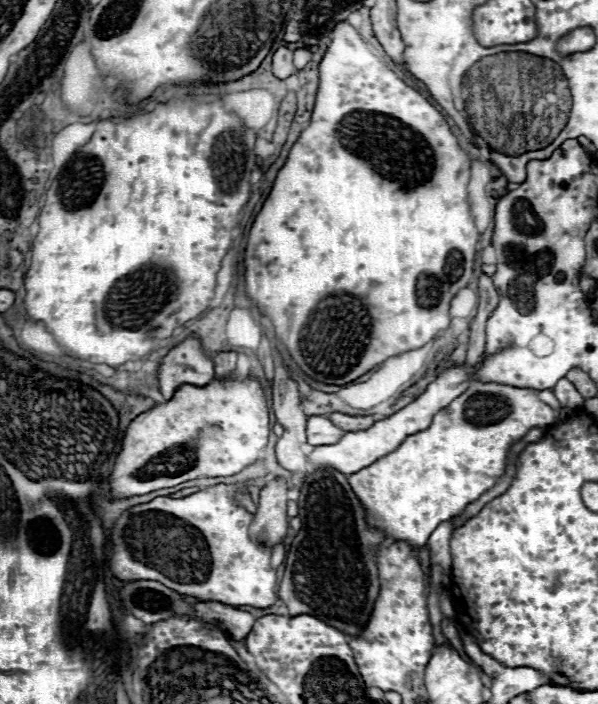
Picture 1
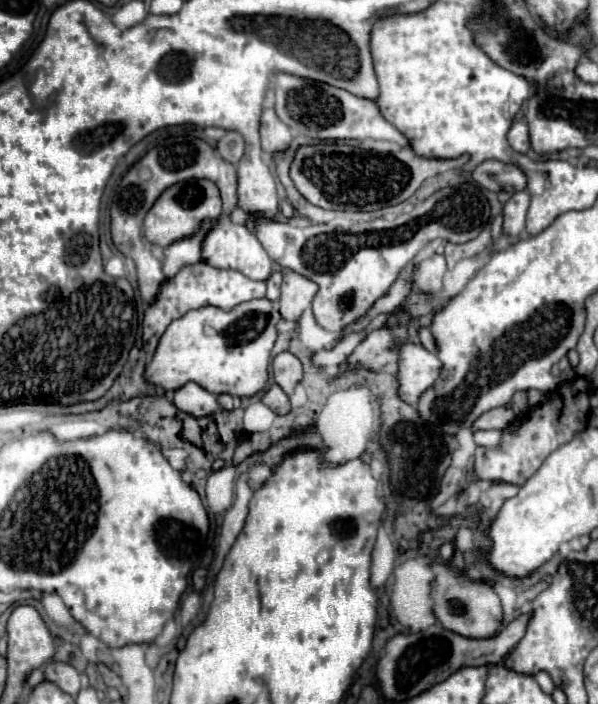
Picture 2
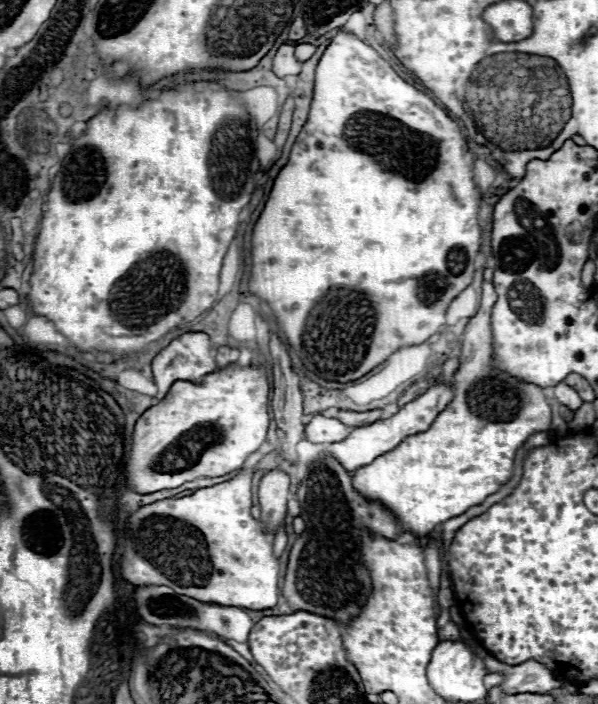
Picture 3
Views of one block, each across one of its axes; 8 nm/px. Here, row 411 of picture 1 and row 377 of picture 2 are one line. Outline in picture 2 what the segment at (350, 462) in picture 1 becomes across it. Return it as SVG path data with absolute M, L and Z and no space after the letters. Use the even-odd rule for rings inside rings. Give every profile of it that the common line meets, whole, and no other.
M406 344L406 348L402 348L402 360L398 368L398 392L402 400L416 406L420 396L440 378L440 372L442 362L436 354L428 352L422 346Z

